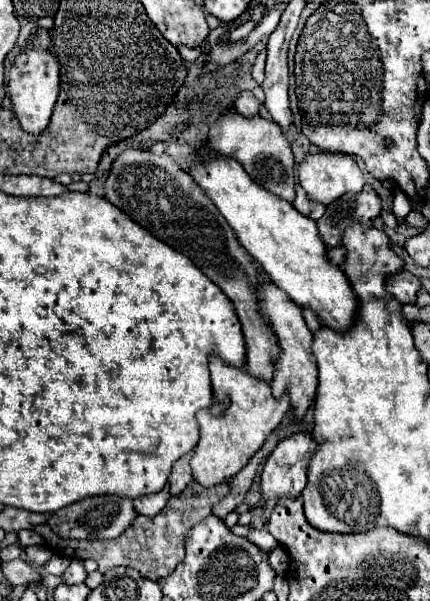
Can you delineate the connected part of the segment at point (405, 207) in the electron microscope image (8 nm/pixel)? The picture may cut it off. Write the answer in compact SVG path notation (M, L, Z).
M402 191L394 192L392 211L400 224L405 222L406 217L412 211L410 201Z

